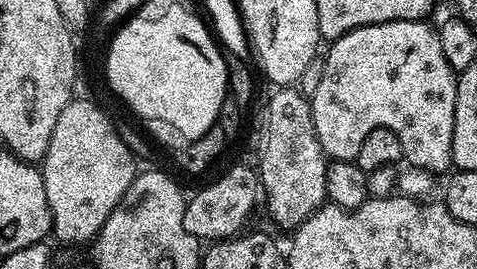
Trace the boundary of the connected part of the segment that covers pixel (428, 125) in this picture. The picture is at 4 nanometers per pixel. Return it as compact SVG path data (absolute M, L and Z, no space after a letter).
M399 20L398 22L388 22L387 24L371 24L363 28L355 28L347 32L339 39L328 43L327 51L323 54L323 72L322 80L315 89L312 96L312 110L314 116L315 134L318 137L319 144L325 153L326 159L335 162L352 162L359 156L359 148L363 145L363 140L367 140L370 132L375 132L375 128L387 128L399 136L399 144L404 161L410 167L421 167L430 172L437 170L448 171L453 166L453 157L451 156L451 136L453 135L453 125L455 124L455 92L457 91L457 74L447 64L447 56L443 56L443 48L439 48L439 36L434 27L429 27L428 21L412 22L411 20Z

